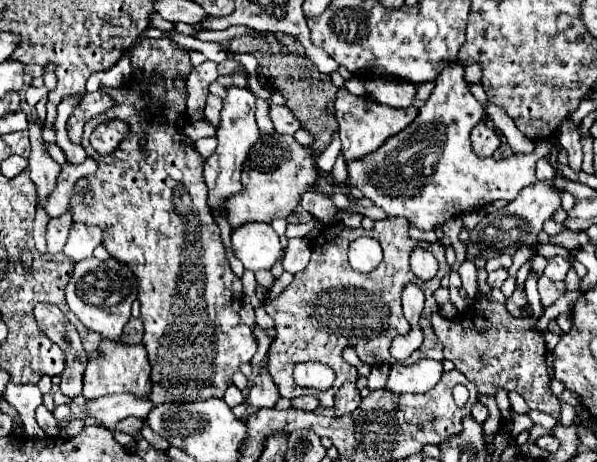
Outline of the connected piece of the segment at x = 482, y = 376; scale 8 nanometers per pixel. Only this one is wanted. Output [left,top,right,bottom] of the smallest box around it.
[432,265,560,419]

